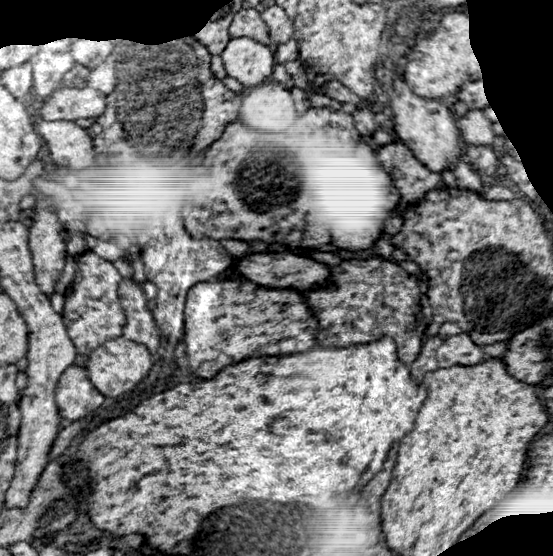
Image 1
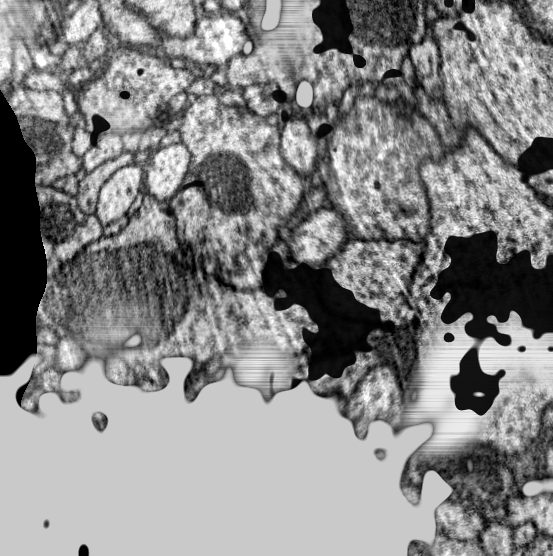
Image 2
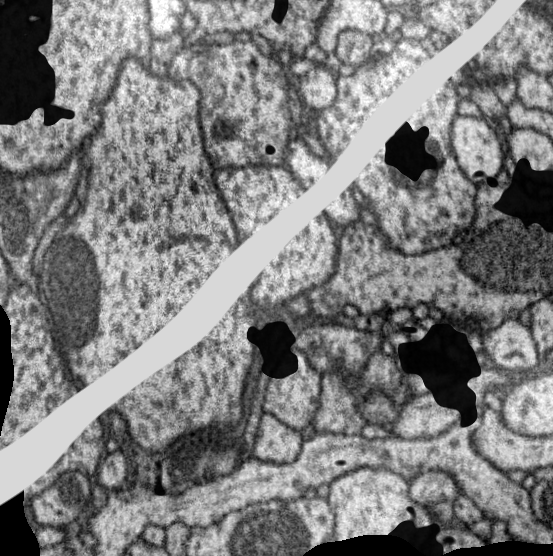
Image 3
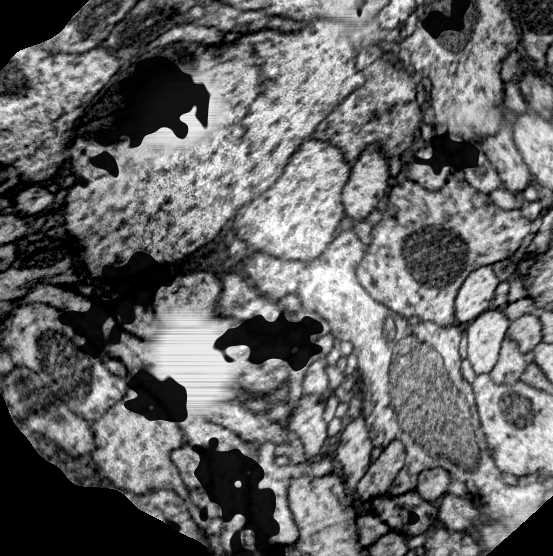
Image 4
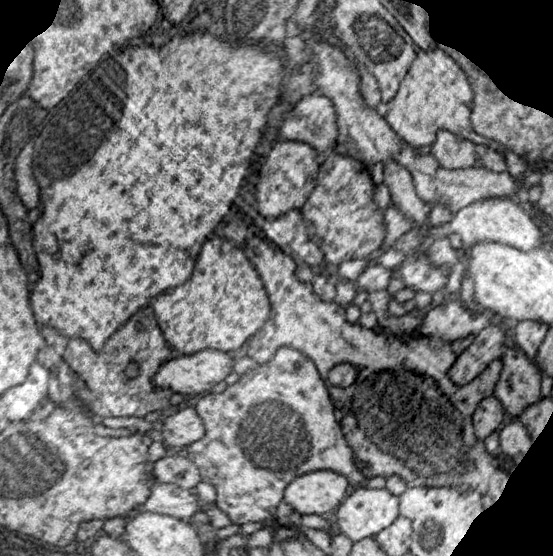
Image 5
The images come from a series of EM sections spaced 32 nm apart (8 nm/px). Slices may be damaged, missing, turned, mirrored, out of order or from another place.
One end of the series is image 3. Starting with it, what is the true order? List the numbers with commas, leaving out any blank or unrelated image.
3, 2, 1, 4, 5

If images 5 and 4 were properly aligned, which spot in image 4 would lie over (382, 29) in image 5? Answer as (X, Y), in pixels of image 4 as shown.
(60, 372)

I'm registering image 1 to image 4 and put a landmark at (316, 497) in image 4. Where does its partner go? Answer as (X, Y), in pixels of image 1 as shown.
(13, 151)

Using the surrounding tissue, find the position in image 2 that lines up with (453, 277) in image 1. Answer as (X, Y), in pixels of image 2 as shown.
(363, 48)

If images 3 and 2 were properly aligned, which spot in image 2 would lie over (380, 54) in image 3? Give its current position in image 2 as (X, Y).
(234, 105)

